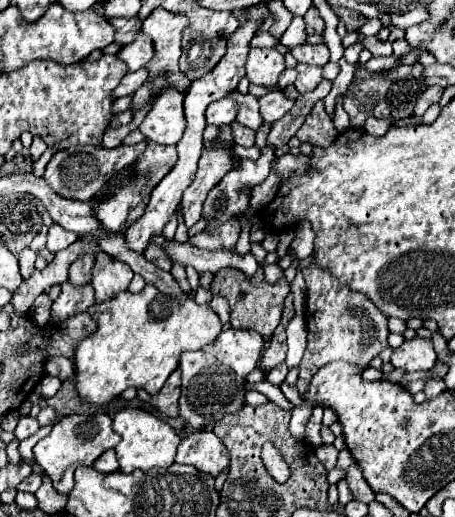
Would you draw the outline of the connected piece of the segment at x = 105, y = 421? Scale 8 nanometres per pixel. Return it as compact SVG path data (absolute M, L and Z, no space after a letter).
M107 413L95 415L65 415L59 423L53 425L51 433L35 445L35 459L43 471L51 477L53 487L59 493L69 493L75 485L73 473L79 465L93 465L93 461L107 449L117 447L119 435L111 427L111 417Z

